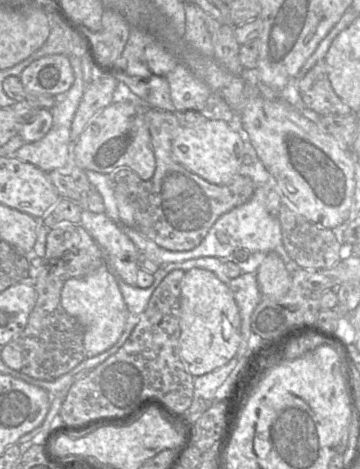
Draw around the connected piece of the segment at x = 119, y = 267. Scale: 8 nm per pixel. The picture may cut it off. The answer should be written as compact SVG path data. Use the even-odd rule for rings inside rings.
M82 210L80 224L104 251L106 266L114 268L126 284L136 286L139 250L131 239L105 213Z

